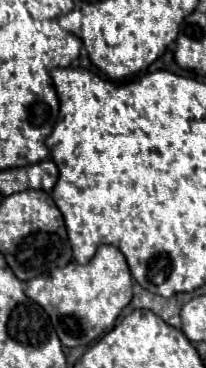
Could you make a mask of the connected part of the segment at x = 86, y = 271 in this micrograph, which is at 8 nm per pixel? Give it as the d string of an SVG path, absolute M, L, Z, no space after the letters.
M100 246L88 264L70 262L64 268L52 270L48 276L36 276L26 282L24 292L46 310L64 346L88 346L112 330L116 318L132 300L132 276L118 248Z

